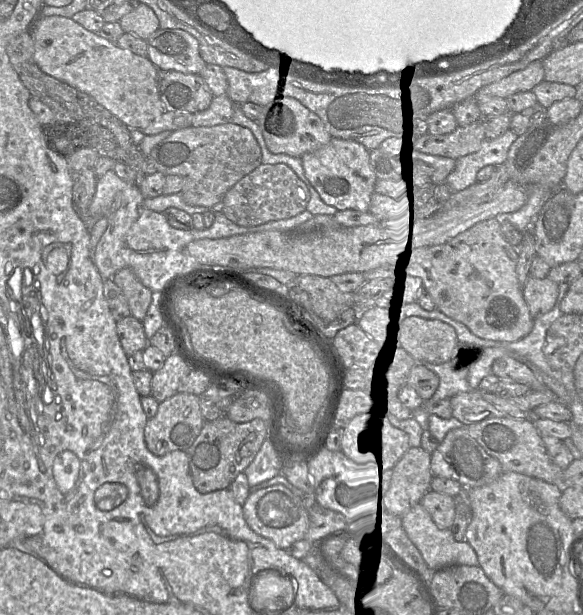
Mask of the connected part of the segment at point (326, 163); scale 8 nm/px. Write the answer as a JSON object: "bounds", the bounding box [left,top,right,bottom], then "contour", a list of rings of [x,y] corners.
{"bounds":[301,138,377,212],"contour":[[[332,138],[321,149],[301,157],[307,179],[324,203],[337,210],[368,212],[377,176],[370,163],[370,151],[352,140]]]}

